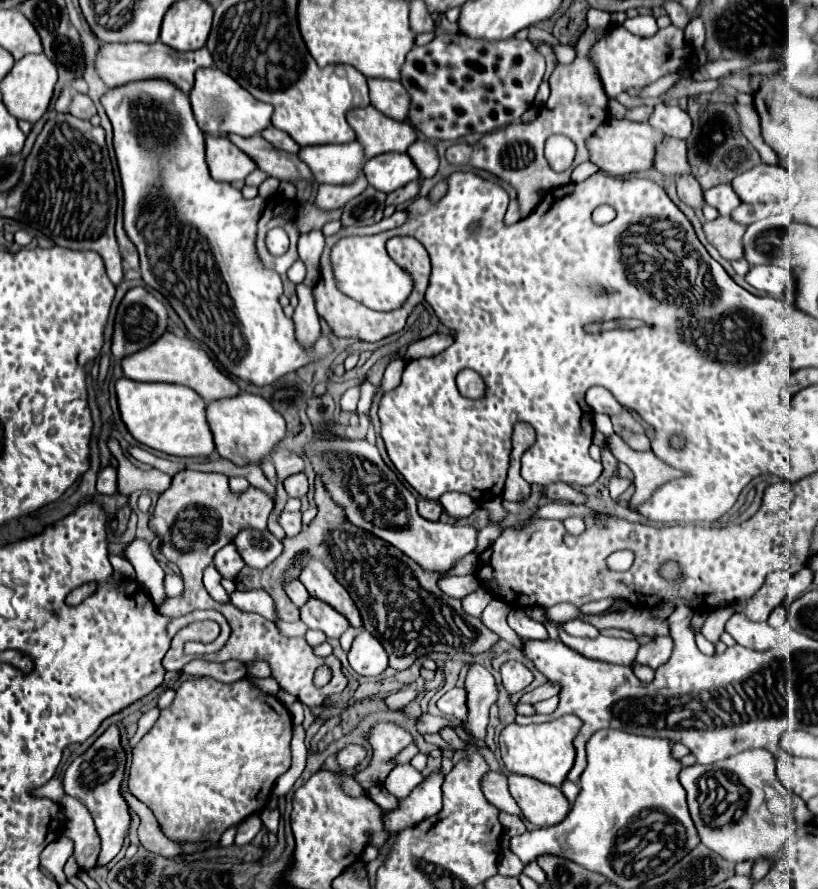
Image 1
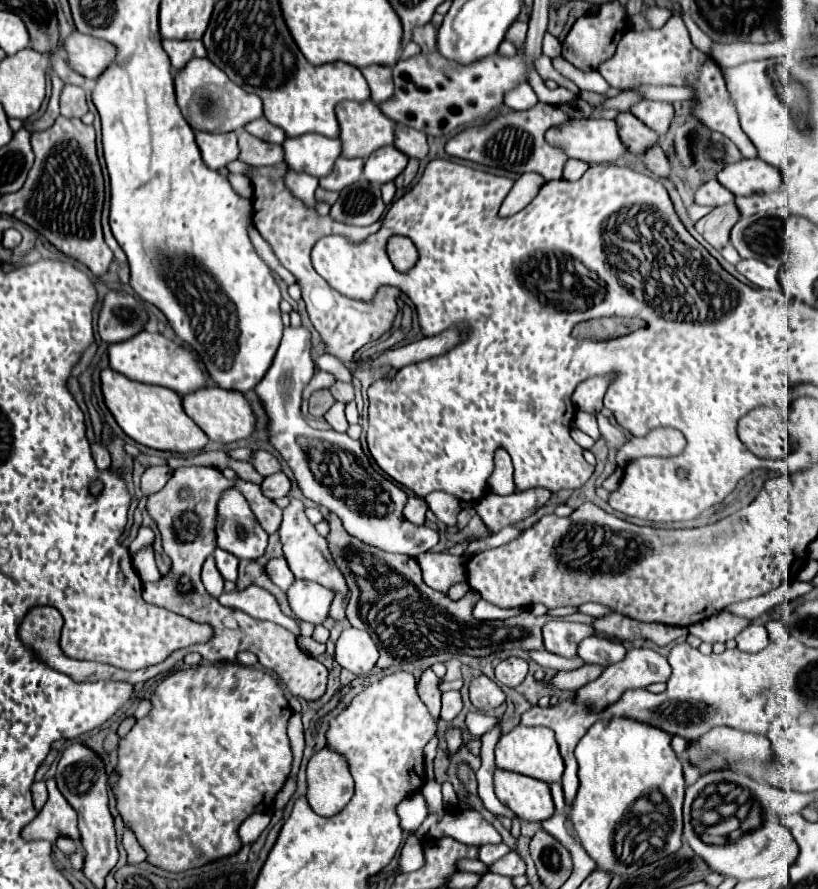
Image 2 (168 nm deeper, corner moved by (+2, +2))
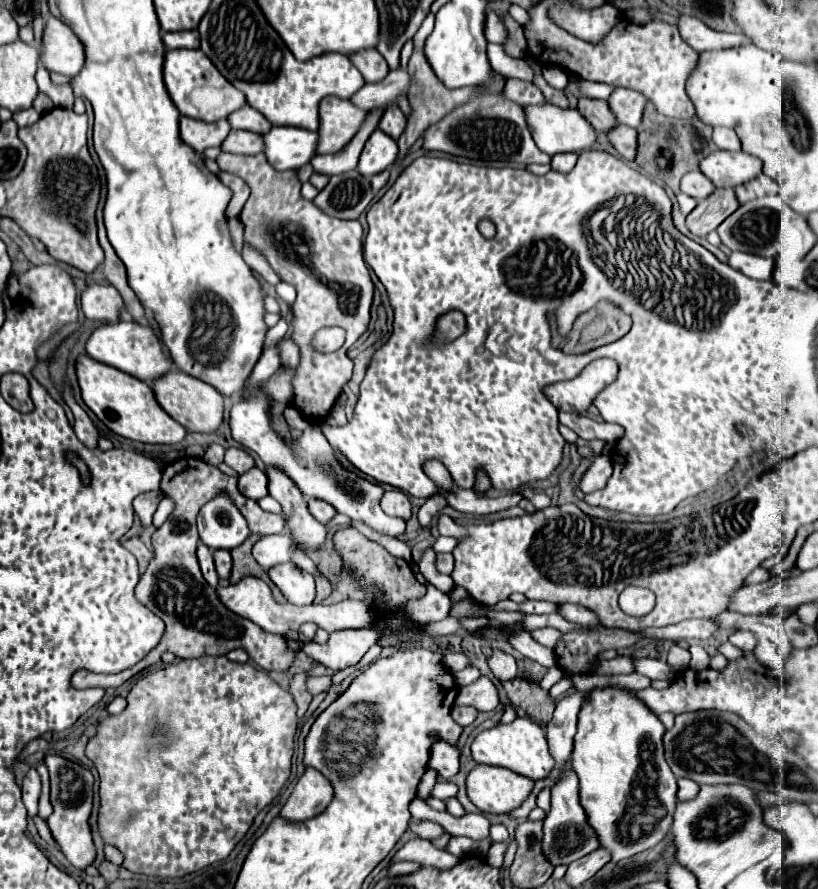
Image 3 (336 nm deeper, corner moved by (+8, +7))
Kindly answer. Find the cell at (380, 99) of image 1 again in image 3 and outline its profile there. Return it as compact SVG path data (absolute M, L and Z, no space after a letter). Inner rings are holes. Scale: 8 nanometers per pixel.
M360 50L360 54L348 54L348 58L366 82L380 82L388 74L388 64L378 50Z

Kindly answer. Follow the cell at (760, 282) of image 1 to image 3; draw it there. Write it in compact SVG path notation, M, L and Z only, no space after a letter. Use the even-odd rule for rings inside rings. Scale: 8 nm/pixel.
M736 254L728 256L728 264L754 280L770 280L774 270L774 258L760 258L756 254Z

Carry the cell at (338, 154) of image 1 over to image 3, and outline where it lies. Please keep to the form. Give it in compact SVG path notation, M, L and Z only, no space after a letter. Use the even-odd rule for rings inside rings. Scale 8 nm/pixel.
M274 126L264 138L264 156L276 170L298 170L316 154L316 132L292 126Z

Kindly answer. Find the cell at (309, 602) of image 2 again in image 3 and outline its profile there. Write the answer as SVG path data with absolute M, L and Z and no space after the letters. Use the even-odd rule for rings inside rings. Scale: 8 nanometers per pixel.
M292 562L272 566L272 570L268 570L268 576L290 604L306 606L314 602L314 578Z

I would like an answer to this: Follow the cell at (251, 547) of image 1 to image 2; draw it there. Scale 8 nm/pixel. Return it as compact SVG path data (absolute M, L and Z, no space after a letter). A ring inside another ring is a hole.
M236 489L224 491L218 503L216 535L218 547L238 559L260 559L268 547L268 533L256 521L246 499Z

